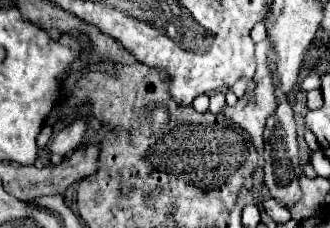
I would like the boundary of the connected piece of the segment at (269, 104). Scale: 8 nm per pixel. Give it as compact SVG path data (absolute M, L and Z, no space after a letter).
M260 66L254 76L254 96L242 96L234 106L224 106L224 116L230 116L232 122L238 122L254 140L254 146L262 150L262 130L266 118L276 108L276 94L272 86L272 74L268 66Z

